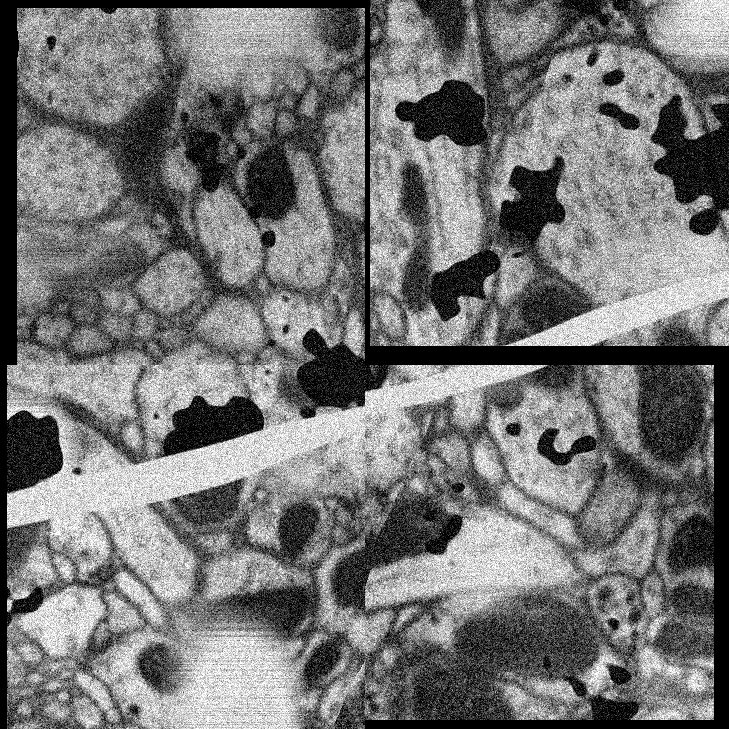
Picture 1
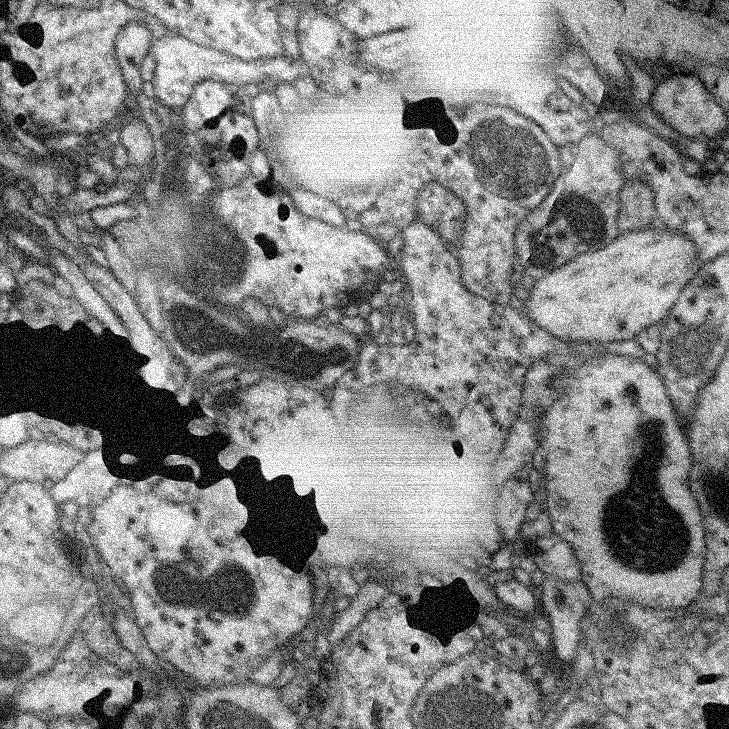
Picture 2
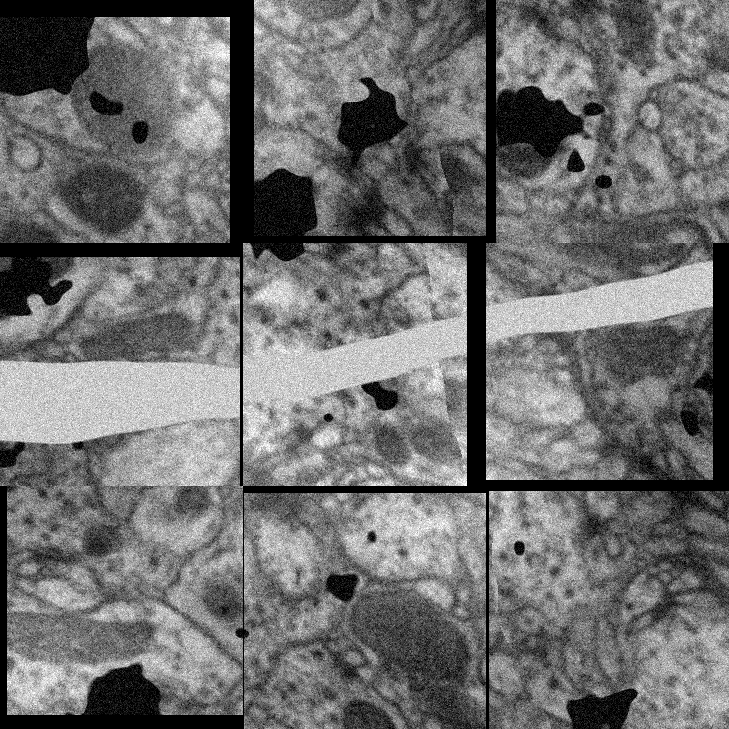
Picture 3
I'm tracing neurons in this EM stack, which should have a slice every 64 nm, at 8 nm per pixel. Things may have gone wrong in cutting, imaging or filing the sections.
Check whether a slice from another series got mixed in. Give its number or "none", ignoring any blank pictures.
1

